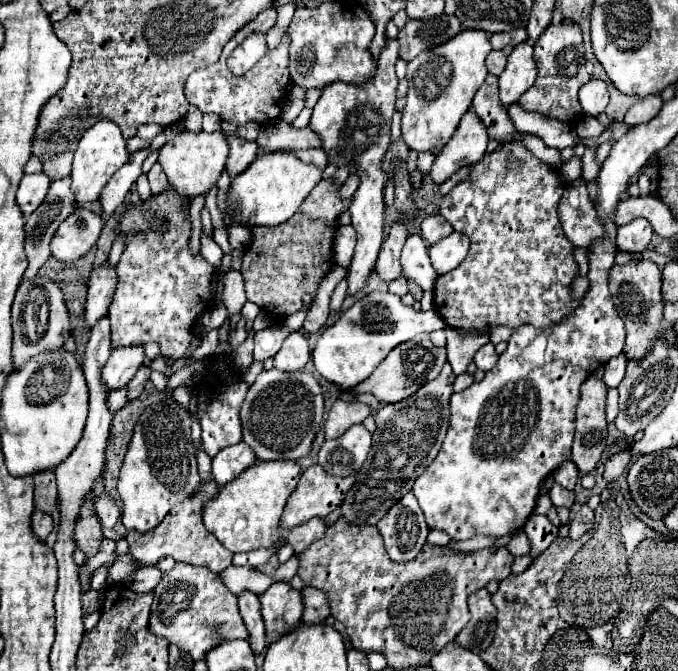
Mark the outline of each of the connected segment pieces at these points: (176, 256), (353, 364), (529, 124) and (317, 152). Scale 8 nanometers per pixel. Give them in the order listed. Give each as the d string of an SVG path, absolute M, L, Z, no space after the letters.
M170 187L170 193L154 195L150 205L170 221L170 231L168 235L158 235L156 221L150 221L140 235L126 243L120 263L116 265L118 287L108 311L112 343L118 347L156 341L164 357L180 359L192 347L192 325L202 311L212 307L210 277L214 267L188 251L190 221L182 213L182 197L174 187Z
M372 291L370 295L360 297L346 313L342 313L334 325L324 329L312 351L314 367L330 383L336 383L342 389L350 389L370 377L374 367L398 343L414 339L420 333L432 333L444 327L446 323L444 319L440 319L440 315L436 315L436 311L420 313L404 305L398 295Z
M518 103L508 107L508 117L512 119L512 123L516 125L518 131L538 135L540 139L544 139L544 143L548 147L566 149L566 147L576 147L580 143L580 137L576 135L574 125L566 125L556 119L548 119L540 113L530 115L524 109L520 109Z
M302 149L302 151L294 151L294 153L304 163L312 163L312 165L316 165L320 169L326 169L326 165L328 165L328 159L326 159L322 149Z

